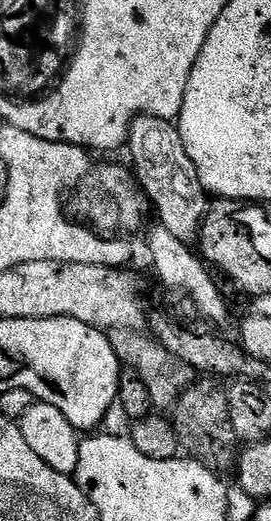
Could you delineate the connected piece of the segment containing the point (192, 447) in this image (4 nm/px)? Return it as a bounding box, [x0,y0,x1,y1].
[171,376,239,472]

